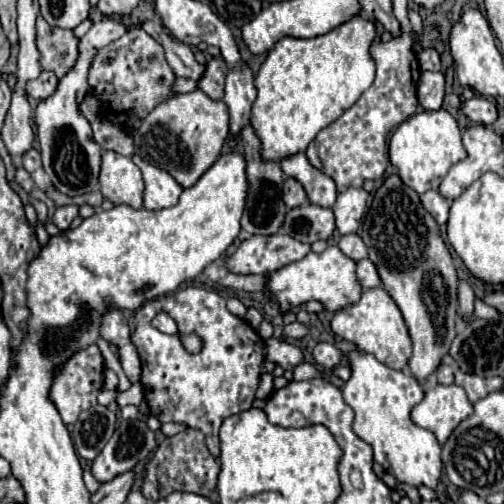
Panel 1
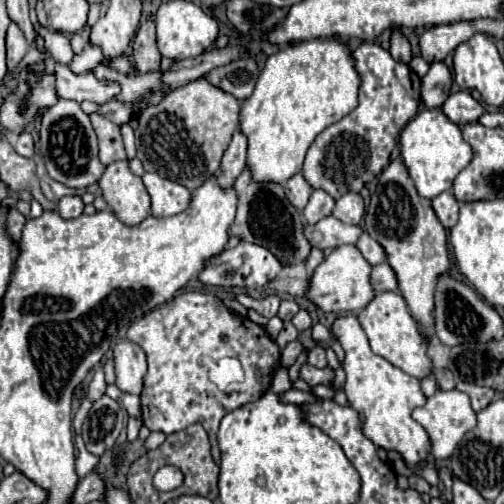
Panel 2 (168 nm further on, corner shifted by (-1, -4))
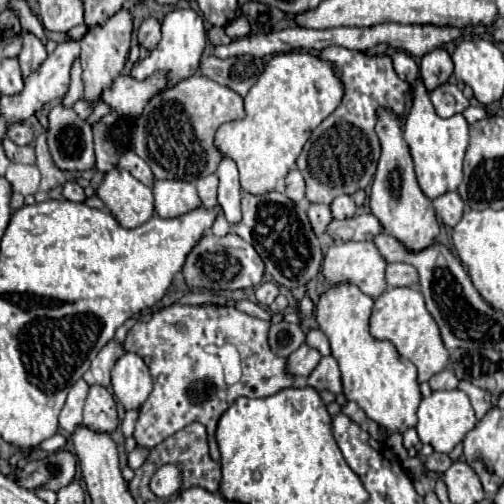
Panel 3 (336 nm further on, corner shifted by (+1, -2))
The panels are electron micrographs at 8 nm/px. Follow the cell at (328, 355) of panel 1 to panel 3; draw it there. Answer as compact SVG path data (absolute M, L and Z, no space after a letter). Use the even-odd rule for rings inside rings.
M304 343L288 357L286 371L292 377L308 377L314 371L314 367L318 365L318 361L320 361L320 353Z

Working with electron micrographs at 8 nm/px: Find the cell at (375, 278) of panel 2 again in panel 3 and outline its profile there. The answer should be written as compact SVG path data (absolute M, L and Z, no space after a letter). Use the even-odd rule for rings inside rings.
M388 263L386 281L392 287L418 287L418 271L406 263Z

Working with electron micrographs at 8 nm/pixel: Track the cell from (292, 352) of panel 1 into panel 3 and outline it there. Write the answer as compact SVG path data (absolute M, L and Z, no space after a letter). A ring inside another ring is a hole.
M322 357L318 367L310 373L308 385L320 391L330 391L334 395L342 393L342 381L340 381L340 369L334 357Z

